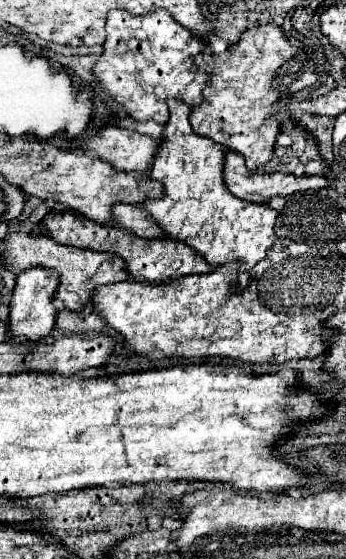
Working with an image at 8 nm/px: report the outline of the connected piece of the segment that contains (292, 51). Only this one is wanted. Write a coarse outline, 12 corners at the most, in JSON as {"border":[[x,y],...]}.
{"border":[[272,22],[224,54],[208,74],[192,130],[242,154],[272,158],[272,104],[320,80]]}

